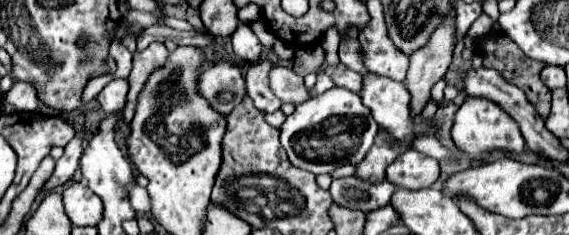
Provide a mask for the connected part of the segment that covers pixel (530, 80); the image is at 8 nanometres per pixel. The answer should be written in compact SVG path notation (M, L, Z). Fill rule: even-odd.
M491 31L487 35L481 35L475 39L475 53L479 53L483 57L483 67L491 67L491 69L497 69L503 79L515 87L519 87L525 97L529 99L529 103L533 103L535 111L547 119L549 115L549 109L551 109L551 89L545 87L545 83L541 81L541 69L545 67L541 61L533 61L529 59L503 31Z

